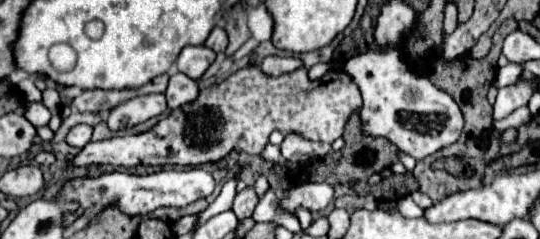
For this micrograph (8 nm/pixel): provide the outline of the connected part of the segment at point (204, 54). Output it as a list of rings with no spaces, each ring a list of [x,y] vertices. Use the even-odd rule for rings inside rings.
[[[187,45],[177,59],[177,69],[191,79],[199,79],[215,59],[215,51],[205,45]]]

